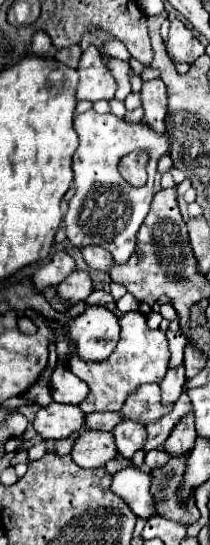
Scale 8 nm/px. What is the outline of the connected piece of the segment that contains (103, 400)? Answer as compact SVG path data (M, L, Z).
M94 290L88 298L86 304L100 304L106 306L108 310L112 310L118 320L120 320L120 342L114 350L114 354L110 354L110 358L98 362L98 364L86 364L82 360L78 360L78 356L74 356L74 348L70 344L72 350L72 358L70 358L70 370L74 370L74 374L84 380L90 386L90 394L80 402L80 408L90 414L90 412L106 412L106 410L120 410L122 404L126 402L126 398L136 392L138 386L146 384L146 382L156 382L160 384L162 378L168 372L168 360L170 360L170 350L168 350L168 338L164 336L164 332L160 330L150 330L146 326L146 318L140 312L120 312L116 308L114 298L108 292L102 290Z

